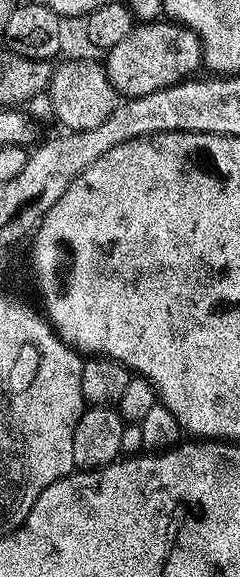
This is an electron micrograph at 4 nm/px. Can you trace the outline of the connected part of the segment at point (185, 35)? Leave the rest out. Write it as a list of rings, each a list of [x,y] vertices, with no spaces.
[[[156,21],[153,23],[139,23],[132,26],[131,32],[113,45],[106,52],[105,74],[111,82],[111,88],[120,96],[136,99],[142,95],[153,93],[162,87],[170,87],[172,83],[180,78],[179,70],[183,67],[183,47],[193,43],[192,32],[186,27],[176,25],[171,21]]]

